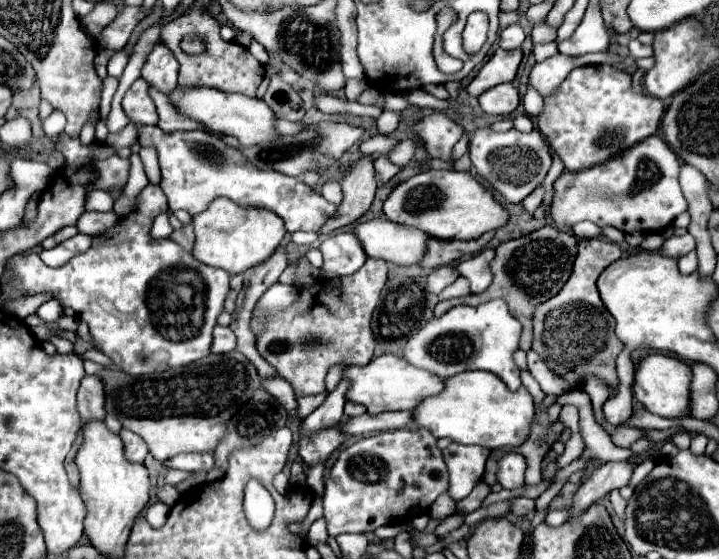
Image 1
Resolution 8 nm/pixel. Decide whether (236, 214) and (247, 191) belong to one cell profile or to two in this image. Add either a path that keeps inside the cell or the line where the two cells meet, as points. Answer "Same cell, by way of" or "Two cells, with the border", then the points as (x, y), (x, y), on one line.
Two cells, with the border (217, 195), (230, 198), (238, 203), (238, 205), (242, 205), (242, 207), (267, 209), (279, 215), (279, 218)

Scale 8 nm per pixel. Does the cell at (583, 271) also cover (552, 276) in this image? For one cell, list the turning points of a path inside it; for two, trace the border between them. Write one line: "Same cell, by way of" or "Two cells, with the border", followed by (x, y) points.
Two cells, with the border (531, 350), (535, 310), (542, 303), (555, 297), (568, 282), (577, 257), (579, 240)

